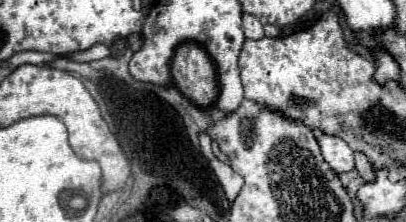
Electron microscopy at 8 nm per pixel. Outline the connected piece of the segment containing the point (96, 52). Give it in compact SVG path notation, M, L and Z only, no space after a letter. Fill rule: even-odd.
M96 44L86 51L74 52L65 56L65 58L80 62L88 63L94 60L100 60L111 55L109 47L102 44Z

